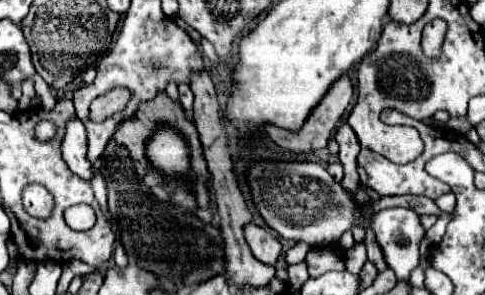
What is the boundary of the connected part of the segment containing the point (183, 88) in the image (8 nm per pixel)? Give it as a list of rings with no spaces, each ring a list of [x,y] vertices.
[[[182,83],[182,85],[178,85],[178,89],[180,89],[180,103],[182,103],[182,107],[184,107],[184,111],[188,113],[188,117],[190,117],[190,113],[192,113],[192,101],[194,101],[194,95],[192,95],[192,91],[190,91],[190,85],[186,83]]]

